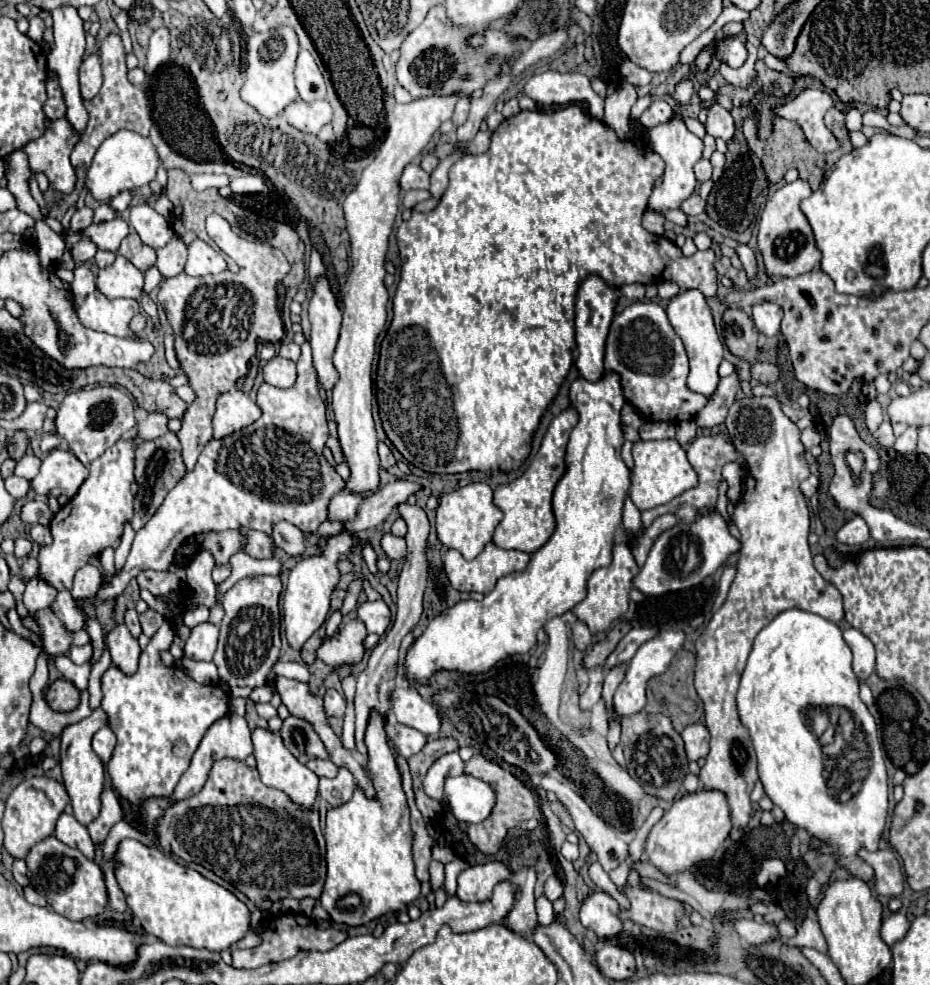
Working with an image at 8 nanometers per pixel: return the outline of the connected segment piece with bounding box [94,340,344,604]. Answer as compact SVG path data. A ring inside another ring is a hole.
M308 340L300 346L302 354L296 362L298 378L292 384L292 388L276 388L270 384L262 384L258 388L256 404L262 410L262 416L248 428L242 428L226 438L210 440L194 470L186 472L186 476L168 492L162 506L156 510L156 514L136 532L132 550L128 554L128 560L124 564L124 570L120 574L114 574L108 586L100 586L96 594L96 604L104 604L114 600L130 578L136 578L142 570L168 570L168 566L174 560L176 548L192 534L198 532L221 532L228 528L252 528L266 534L272 534L272 526L280 520L286 520L294 526L298 526L302 532L312 532L322 524L322 518L328 516L328 500L336 496L336 492L344 490L344 480L338 476L338 472L328 464L324 458L326 440L330 436L328 422L326 422L326 404L320 398L316 372L312 366L312 350Z

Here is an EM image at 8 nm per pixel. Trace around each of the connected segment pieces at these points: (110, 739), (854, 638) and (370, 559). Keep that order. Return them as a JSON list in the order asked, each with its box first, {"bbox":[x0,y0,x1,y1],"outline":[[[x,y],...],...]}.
[{"bbox":[92,726,116,764],"outline":[[[108,726],[100,728],[100,730],[94,734],[94,738],[92,738],[92,748],[94,748],[94,752],[100,756],[100,760],[102,760],[104,764],[108,764],[114,746],[116,746],[116,736],[114,736],[114,732],[112,732]]]},{"bbox":[844,628,876,682],"outline":[[[856,628],[844,630],[844,642],[852,650],[852,670],[860,682],[866,682],[866,678],[874,672],[874,660],[876,650],[874,644]]]},{"bbox":[362,542,378,576],"outline":[[[364,542],[364,544],[362,544],[362,558],[364,558],[364,562],[368,564],[370,572],[376,576],[376,574],[378,574],[378,568],[376,568],[376,552],[374,552],[374,548],[372,548],[370,542]]]}]

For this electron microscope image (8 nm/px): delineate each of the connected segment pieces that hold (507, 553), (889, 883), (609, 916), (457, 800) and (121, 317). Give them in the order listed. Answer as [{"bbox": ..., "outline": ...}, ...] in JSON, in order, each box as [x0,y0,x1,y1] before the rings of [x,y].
[{"bbox":[444,542,530,594],"outline":[[[490,542],[474,560],[466,560],[458,550],[446,550],[444,572],[456,590],[488,594],[494,588],[494,584],[498,582],[498,578],[508,576],[516,570],[524,570],[528,566],[528,562],[530,562],[530,554],[520,552],[520,550],[504,550],[504,548],[498,548],[494,542]]]},{"bbox":[860,848,904,898],"outline":[[[890,848],[876,850],[876,852],[860,850],[860,856],[876,872],[876,886],[874,886],[876,894],[888,896],[888,898],[894,898],[894,896],[902,894],[904,878],[902,878],[900,862],[898,862],[898,856],[894,854],[894,850],[890,850]]]},{"bbox":[580,892,622,940],"outline":[[[606,892],[590,894],[582,902],[580,920],[584,928],[592,930],[600,940],[610,940],[622,932],[622,920],[618,918],[620,906]]]},{"bbox":[444,774,496,824],"outline":[[[462,774],[458,778],[446,780],[446,794],[444,804],[460,822],[478,824],[492,814],[496,804],[496,794],[490,784]]]},{"bbox":[80,290,140,338],"outline":[[[100,290],[88,294],[80,304],[80,322],[96,332],[128,338],[128,322],[140,312],[136,300],[130,298],[106,298]]]}]

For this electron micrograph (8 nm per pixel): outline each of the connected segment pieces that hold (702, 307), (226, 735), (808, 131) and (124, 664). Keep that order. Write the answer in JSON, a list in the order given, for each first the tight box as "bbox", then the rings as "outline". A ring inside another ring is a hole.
[{"bbox":[668,290,722,400],"outline":[[[686,290],[678,296],[674,296],[668,304],[668,318],[670,318],[670,324],[674,328],[674,332],[680,336],[680,340],[684,342],[684,348],[686,348],[686,354],[690,358],[690,374],[688,374],[688,388],[692,392],[698,392],[698,394],[704,394],[708,400],[714,396],[716,392],[716,386],[720,382],[720,376],[718,376],[718,366],[722,362],[722,342],[718,338],[718,332],[716,332],[716,326],[714,326],[714,320],[712,320],[712,314],[710,314],[710,308],[706,304],[706,298],[700,290]]]},{"bbox":[170,714,252,802],"outline":[[[228,714],[224,718],[220,718],[218,722],[214,722],[208,732],[204,734],[198,750],[194,752],[192,756],[192,762],[190,762],[190,768],[184,772],[184,776],[180,776],[180,782],[176,784],[174,792],[170,794],[170,800],[176,802],[176,800],[184,800],[184,798],[190,798],[194,796],[196,792],[202,790],[206,778],[208,778],[208,772],[212,768],[212,762],[214,760],[222,760],[222,758],[232,758],[232,760],[246,760],[248,756],[252,754],[252,742],[250,742],[250,728],[244,720],[244,716],[236,716],[236,714]]]},{"bbox":[770,88,838,152],"outline":[[[808,88],[800,92],[796,98],[770,106],[770,110],[796,122],[804,130],[808,142],[818,152],[832,152],[838,148],[838,140],[824,126],[824,114],[832,106],[834,106],[834,100],[828,92]]]},{"bbox":[108,624,140,674],"outline":[[[118,624],[112,632],[108,632],[108,648],[112,654],[112,664],[120,668],[124,674],[134,674],[138,668],[140,646],[138,640],[132,638],[126,624]]]}]

